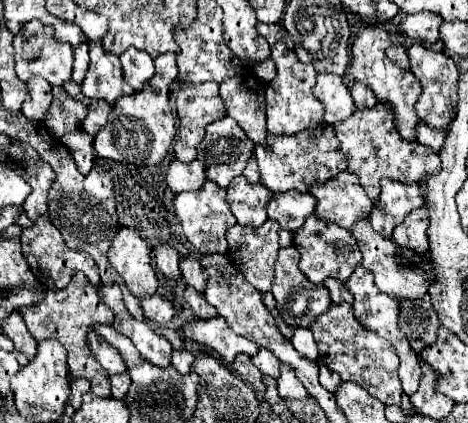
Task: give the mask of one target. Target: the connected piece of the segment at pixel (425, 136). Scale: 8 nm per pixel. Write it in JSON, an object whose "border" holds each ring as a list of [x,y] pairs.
{"border":[[[419,121],[417,123],[417,139],[423,143],[423,145],[429,145],[431,149],[441,149],[443,147],[443,141],[447,137],[447,129],[441,133],[439,129],[431,129],[427,123]]]}

